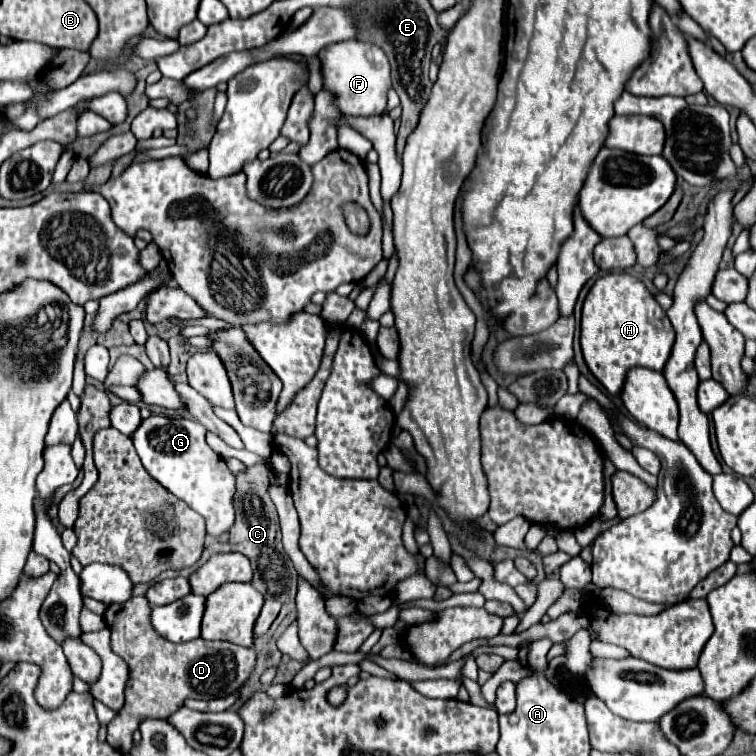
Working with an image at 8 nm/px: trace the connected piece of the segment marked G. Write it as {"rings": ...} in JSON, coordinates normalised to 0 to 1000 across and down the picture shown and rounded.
{"rings":[[[197,550],[176,574],[176,587],[189,616],[197,627],[216,640],[226,653],[250,667],[274,690],[274,706],[290,712],[303,704],[311,690],[311,651],[313,632],[300,619],[298,608],[284,601],[271,585],[271,563],[255,553],[229,553],[229,550]]]}

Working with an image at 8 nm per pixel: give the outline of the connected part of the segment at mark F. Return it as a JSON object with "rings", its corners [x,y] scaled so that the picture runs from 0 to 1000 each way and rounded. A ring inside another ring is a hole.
{"rings":[[[446,56],[433,61],[419,74],[427,85],[427,114],[435,114],[446,124],[446,140],[451,140],[456,153],[491,153],[507,151],[512,140],[512,119],[517,116],[515,79],[504,63],[493,63],[488,56]],[[496,69],[496,79],[493,79]]]}

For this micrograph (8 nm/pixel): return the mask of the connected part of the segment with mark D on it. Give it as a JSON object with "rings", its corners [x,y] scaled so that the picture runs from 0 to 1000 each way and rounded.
{"rings":[[[242,762],[205,770],[192,788],[176,788],[171,796],[149,799],[139,807],[139,823],[147,833],[147,857],[171,878],[171,907],[160,944],[142,960],[142,981],[168,997],[176,989],[176,968],[187,950],[224,950],[242,934],[247,923],[282,926],[311,918],[335,892],[340,865],[332,857],[319,857],[306,849],[276,849],[269,844],[231,852],[208,839],[197,823],[200,802],[226,799],[253,783],[250,767]]]}

